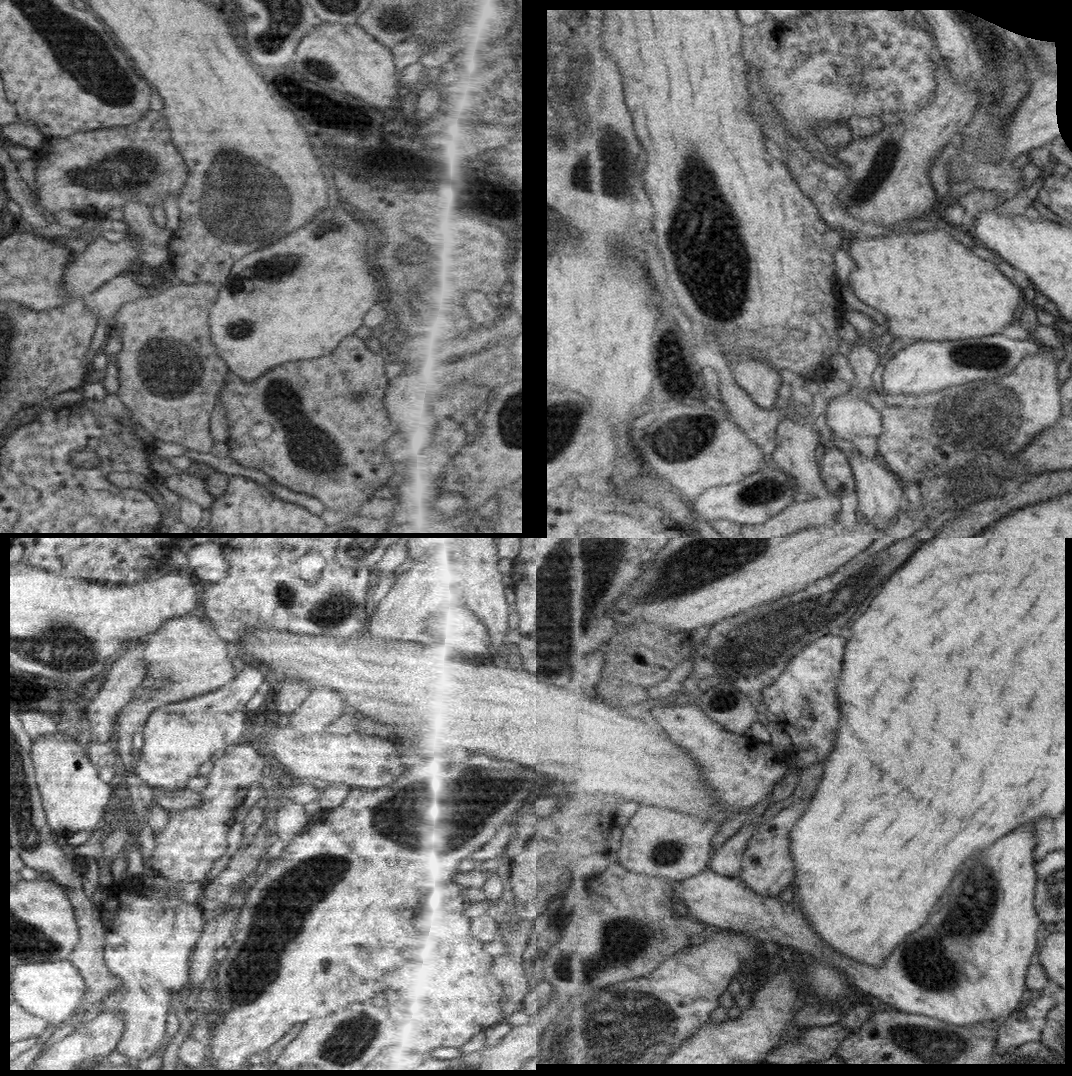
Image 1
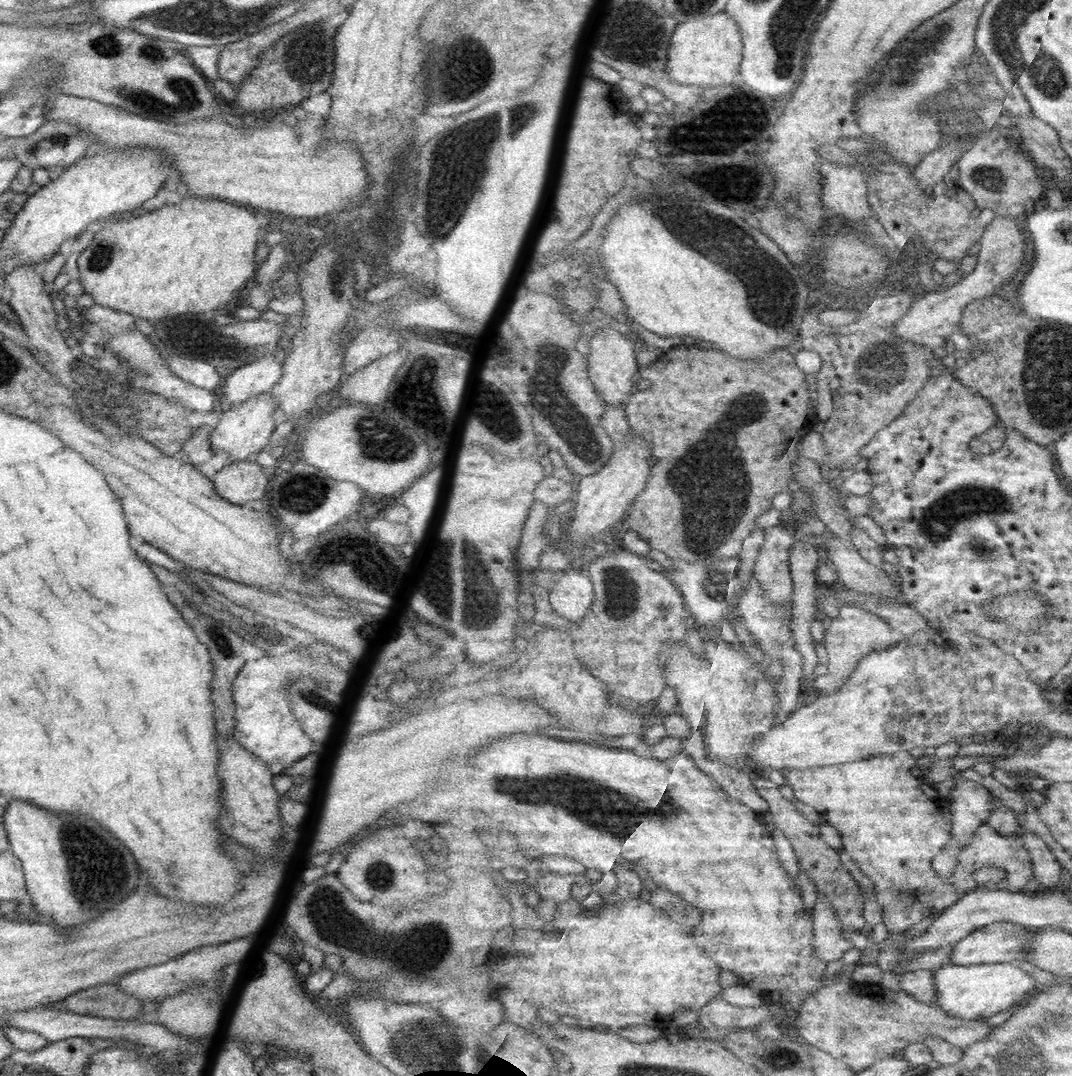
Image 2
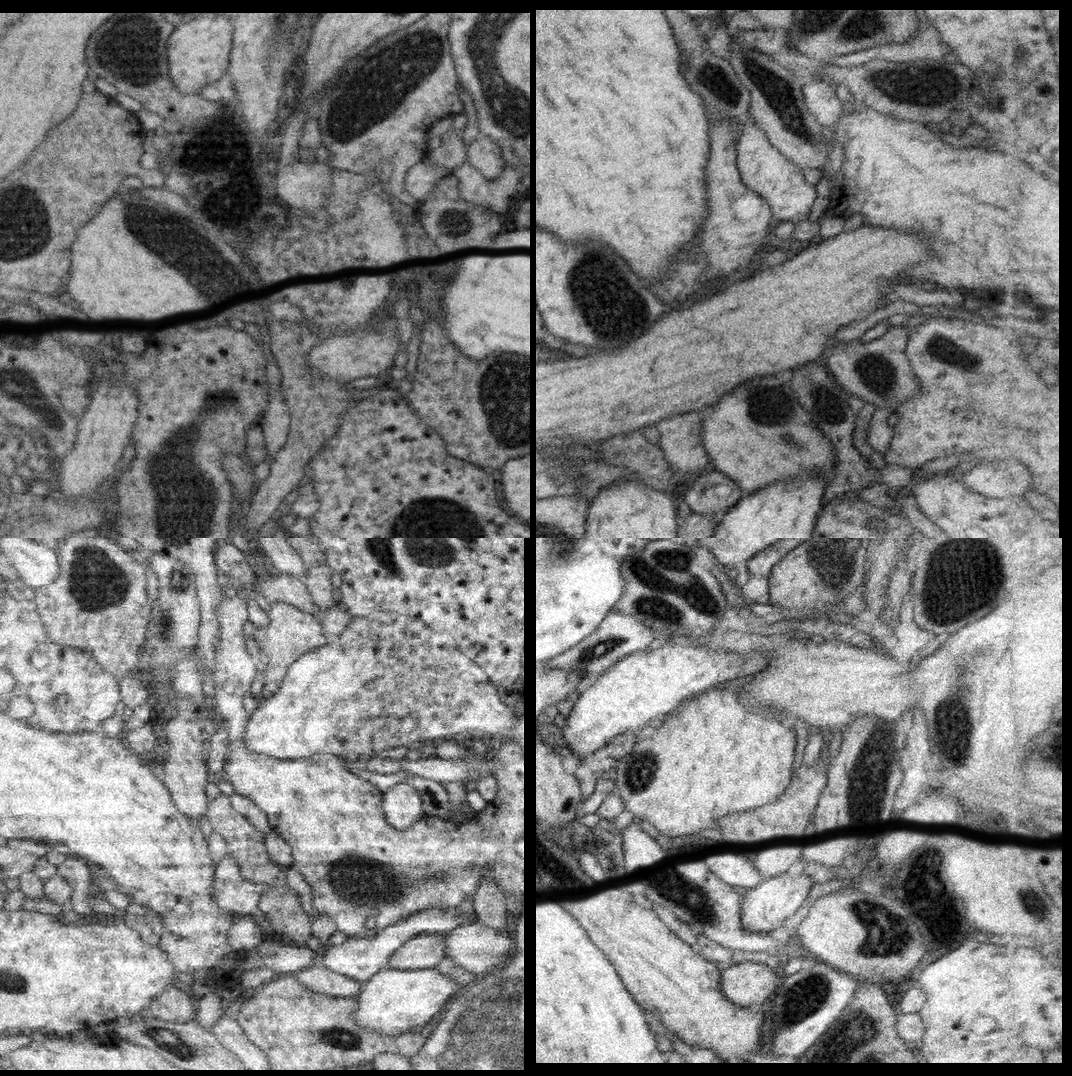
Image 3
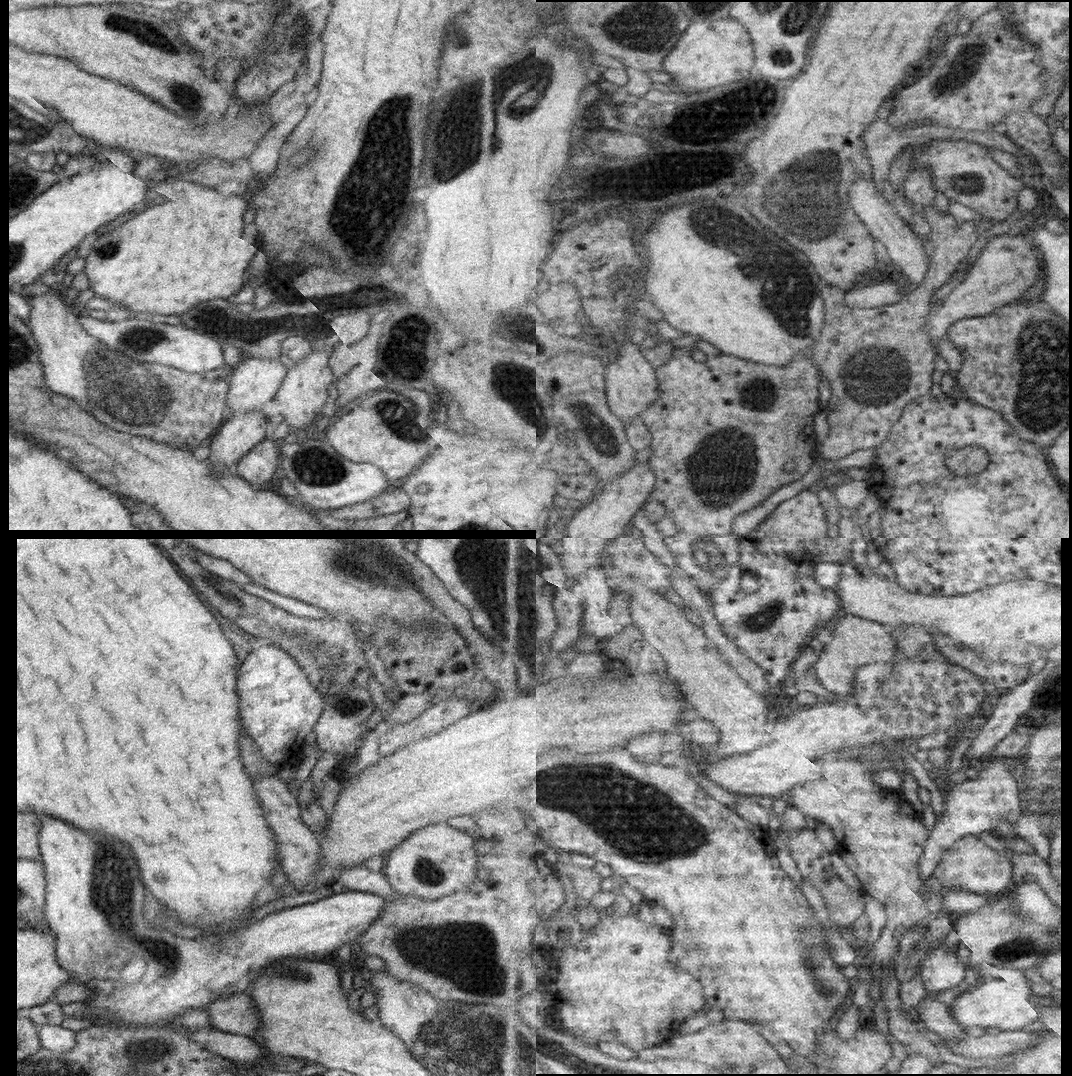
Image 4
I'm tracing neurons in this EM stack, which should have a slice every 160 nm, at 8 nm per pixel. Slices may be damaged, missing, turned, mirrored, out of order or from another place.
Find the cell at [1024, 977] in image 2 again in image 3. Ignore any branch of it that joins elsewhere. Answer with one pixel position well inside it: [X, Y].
[394, 1001]

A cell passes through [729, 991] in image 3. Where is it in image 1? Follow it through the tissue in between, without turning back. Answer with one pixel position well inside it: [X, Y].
[836, 471]

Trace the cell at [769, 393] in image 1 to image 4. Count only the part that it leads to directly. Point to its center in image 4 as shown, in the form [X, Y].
[346, 330]

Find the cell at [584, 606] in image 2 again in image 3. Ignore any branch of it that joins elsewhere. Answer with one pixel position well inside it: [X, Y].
[40, 566]

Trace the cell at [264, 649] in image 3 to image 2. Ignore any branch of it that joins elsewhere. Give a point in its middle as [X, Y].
[857, 633]

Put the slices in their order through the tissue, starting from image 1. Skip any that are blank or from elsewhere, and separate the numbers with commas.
1, 4, 2, 3

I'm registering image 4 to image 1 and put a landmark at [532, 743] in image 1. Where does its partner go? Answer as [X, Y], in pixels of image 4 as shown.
[544, 748]

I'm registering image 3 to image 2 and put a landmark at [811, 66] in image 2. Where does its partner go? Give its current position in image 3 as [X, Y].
[291, 83]

